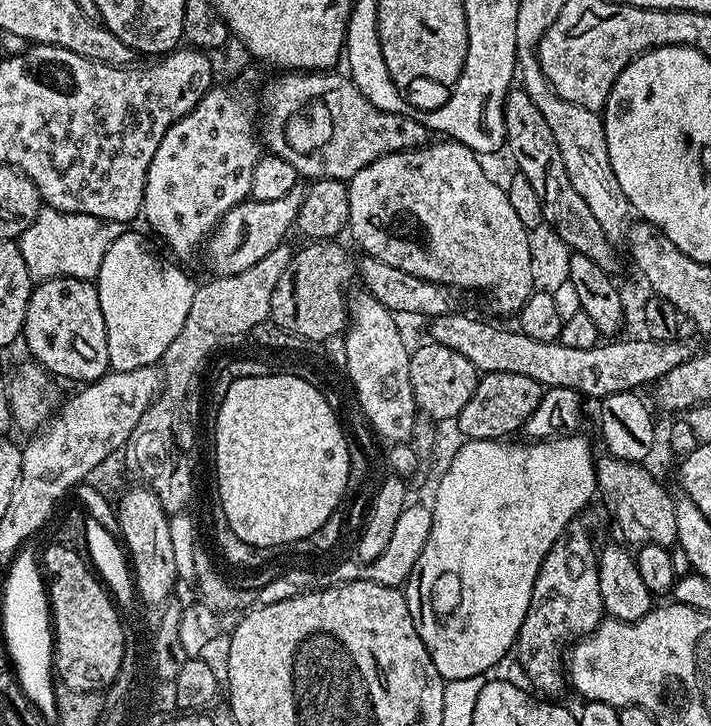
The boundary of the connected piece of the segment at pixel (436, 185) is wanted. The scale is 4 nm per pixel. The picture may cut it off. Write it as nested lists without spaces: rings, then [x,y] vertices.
[[[444,138],[439,142],[441,144],[429,142],[423,148],[380,156],[347,181],[350,233],[367,255],[390,262],[390,266],[398,266],[398,270],[406,270],[406,274],[446,284],[453,290],[481,288],[496,299],[498,311],[519,313],[534,291],[529,229],[525,228],[522,218],[514,214],[507,191],[484,173],[477,153],[456,140]]]

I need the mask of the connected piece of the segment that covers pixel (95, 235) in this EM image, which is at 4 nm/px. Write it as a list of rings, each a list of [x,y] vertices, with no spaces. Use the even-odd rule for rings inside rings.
[[[41,210],[34,222],[30,222],[30,226],[26,226],[24,233],[18,237],[18,243],[22,250],[22,262],[26,262],[26,270],[33,281],[50,278],[95,281],[106,250],[125,231],[125,225],[118,220],[99,220],[90,214],[77,212]]]

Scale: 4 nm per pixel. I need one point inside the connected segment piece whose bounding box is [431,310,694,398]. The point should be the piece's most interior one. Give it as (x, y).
(624, 366)

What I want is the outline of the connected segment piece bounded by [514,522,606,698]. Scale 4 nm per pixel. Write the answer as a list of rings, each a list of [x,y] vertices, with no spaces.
[[[576,522],[558,538],[558,542],[554,542],[534,582],[532,601],[522,622],[520,639],[514,648],[517,653],[520,651],[520,664],[528,675],[527,683],[545,697],[559,697],[556,695],[563,690],[564,684],[566,688],[566,668],[562,663],[566,645],[587,636],[605,619],[604,603],[598,586],[597,563],[598,556],[594,548],[592,552],[592,540],[587,530],[580,522]]]

